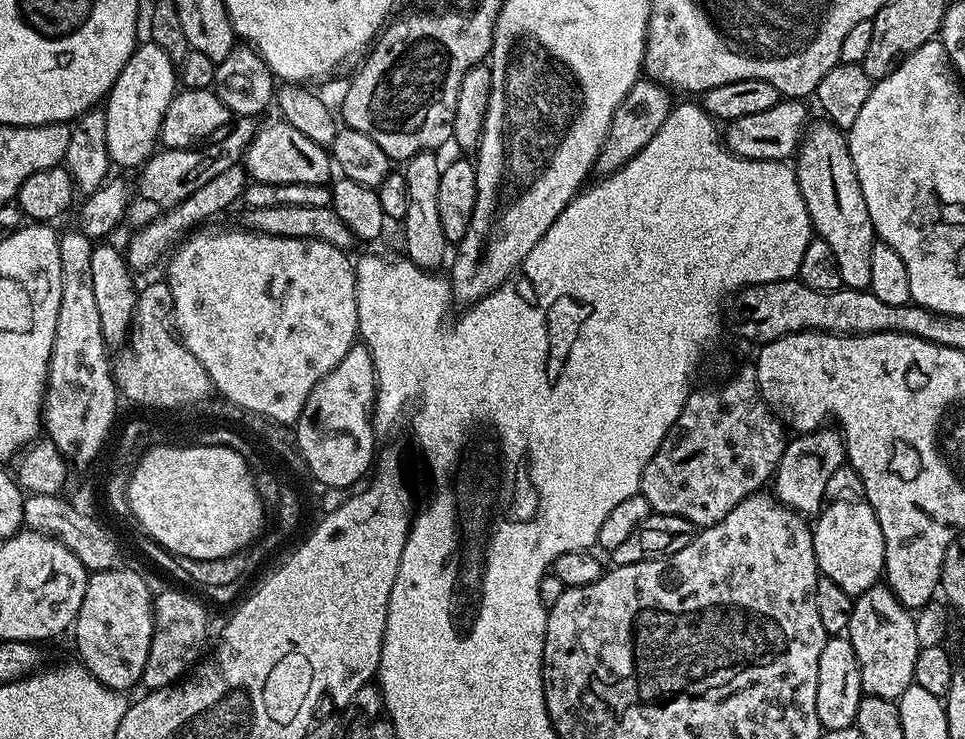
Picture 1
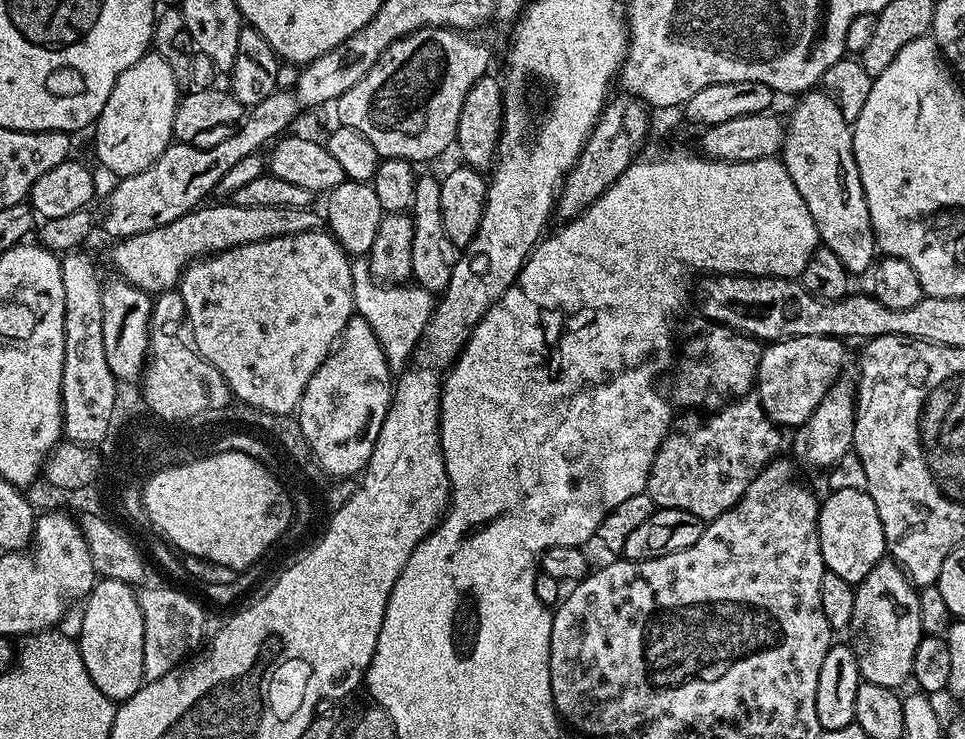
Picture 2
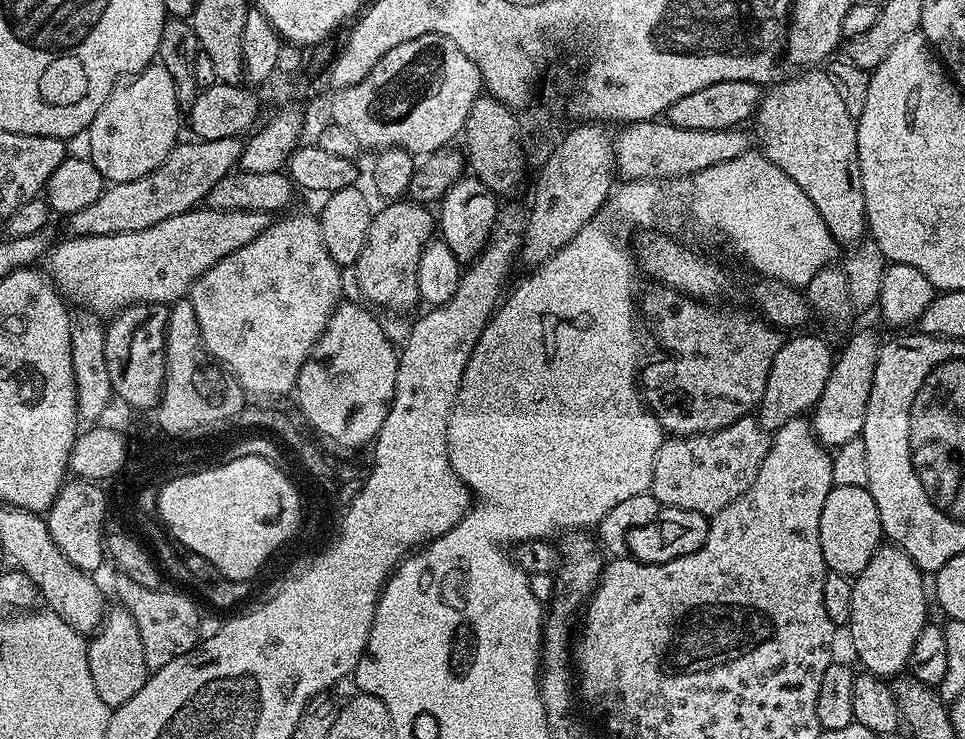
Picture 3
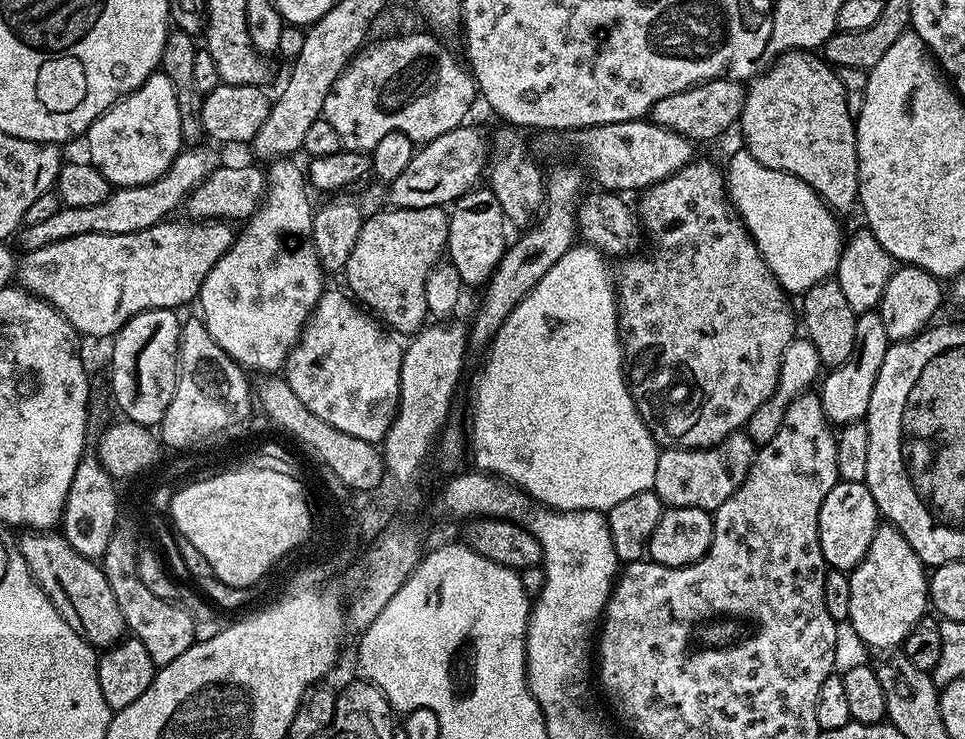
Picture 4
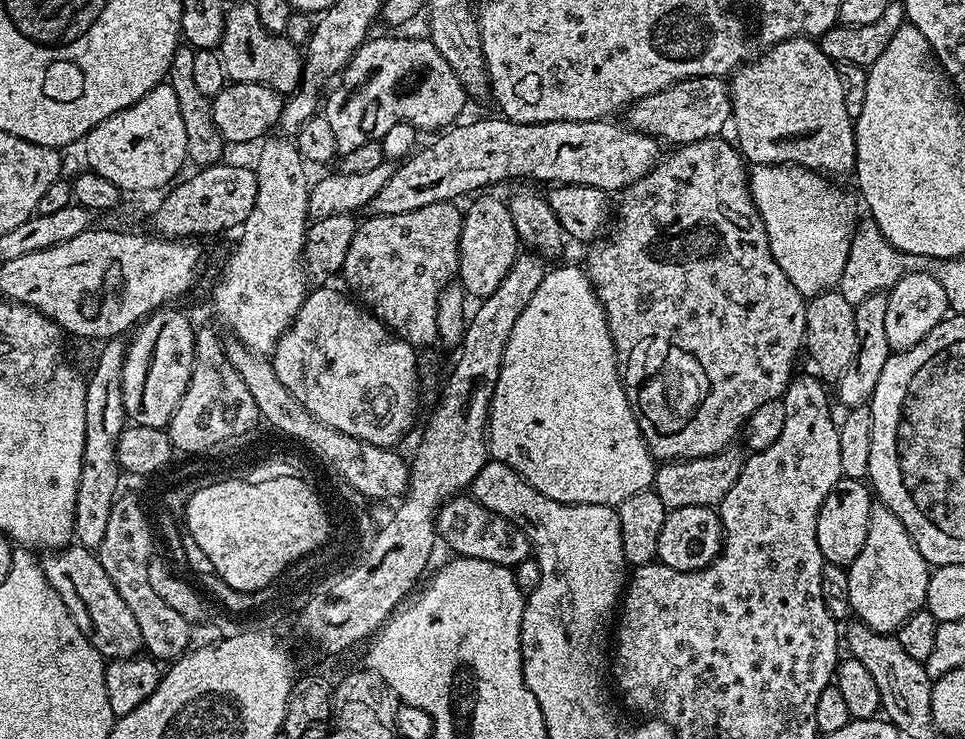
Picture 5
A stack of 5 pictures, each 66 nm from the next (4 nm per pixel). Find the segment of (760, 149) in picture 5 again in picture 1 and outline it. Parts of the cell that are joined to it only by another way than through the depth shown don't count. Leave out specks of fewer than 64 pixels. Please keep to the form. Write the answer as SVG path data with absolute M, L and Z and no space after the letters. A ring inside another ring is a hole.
M829 122L809 123L794 162L798 190L802 190L815 235L830 246L841 285L845 288L868 288L874 233L866 210L866 198L862 198L862 186L858 186L858 174L850 158L847 135Z

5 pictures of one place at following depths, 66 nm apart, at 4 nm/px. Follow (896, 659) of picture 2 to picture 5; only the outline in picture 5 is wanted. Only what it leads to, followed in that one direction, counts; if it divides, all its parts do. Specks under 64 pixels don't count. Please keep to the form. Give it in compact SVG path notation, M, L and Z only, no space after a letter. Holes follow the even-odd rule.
M882 503L873 507L866 542L862 542L858 558L847 565L847 570L852 613L876 632L887 635L895 633L910 614L924 605L930 565L922 558L918 546L914 546L898 514Z

